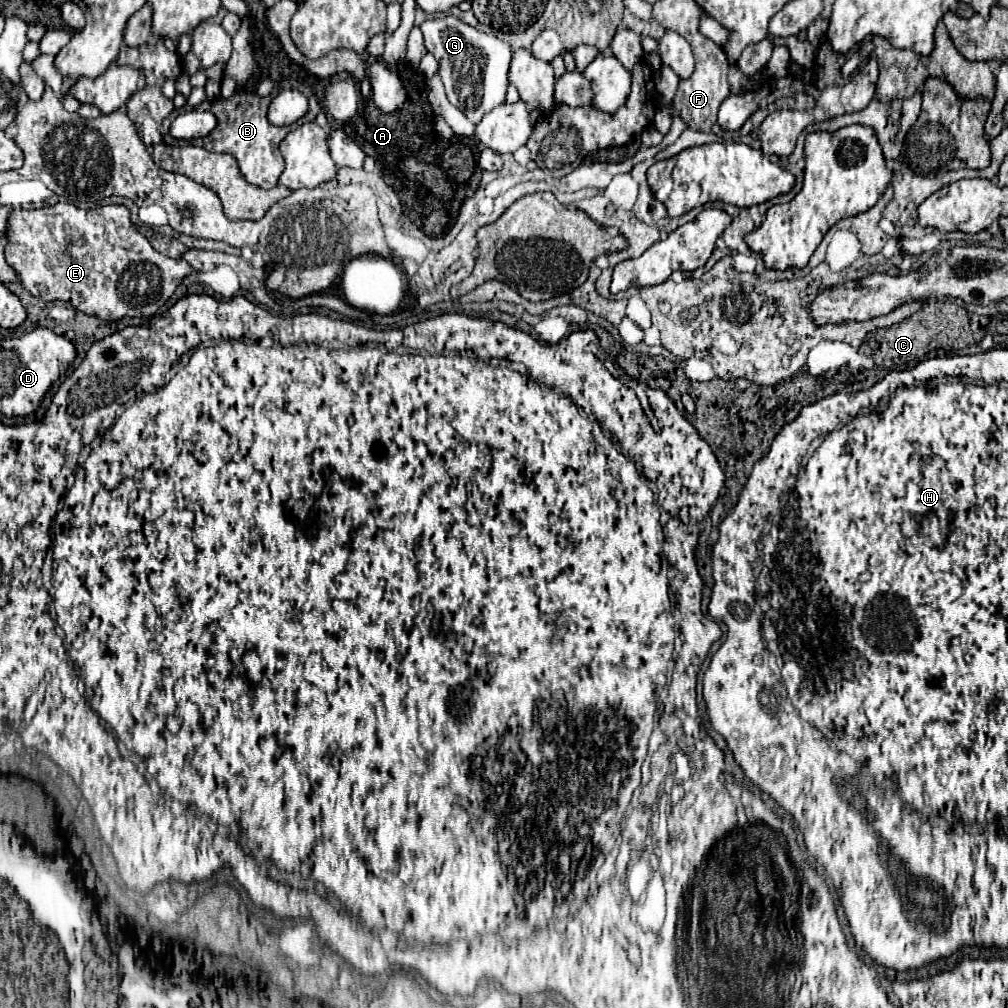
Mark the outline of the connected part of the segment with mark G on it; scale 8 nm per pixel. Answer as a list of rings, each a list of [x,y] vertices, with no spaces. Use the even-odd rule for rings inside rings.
[[[455,16],[427,18],[419,28],[423,32],[427,52],[433,54],[439,62],[439,76],[443,78],[449,102],[459,108],[473,124],[479,124],[487,112],[505,102],[509,86],[507,72],[513,54],[507,42],[499,40],[497,36],[479,32]]]

